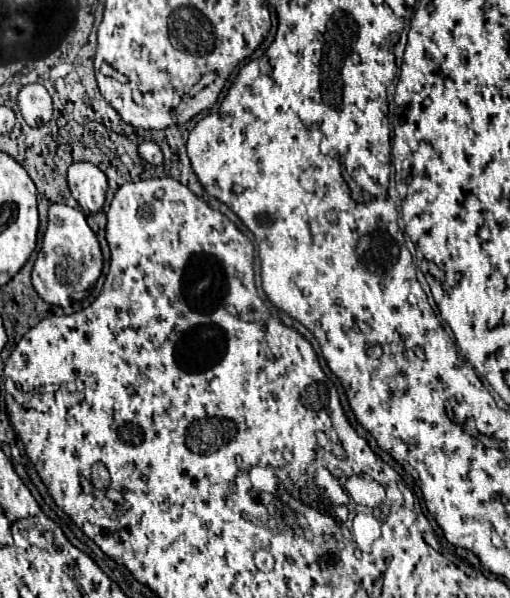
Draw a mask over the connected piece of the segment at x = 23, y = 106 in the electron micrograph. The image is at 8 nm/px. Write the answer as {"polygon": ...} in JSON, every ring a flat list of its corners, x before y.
{"polygon":[[39,83,25,85,19,91,17,105,19,105,21,117,25,119,25,123,29,127,39,127,39,125,51,121,53,101,51,101,51,95,47,93,47,89]]}

